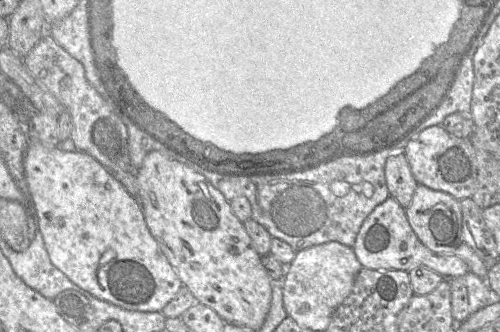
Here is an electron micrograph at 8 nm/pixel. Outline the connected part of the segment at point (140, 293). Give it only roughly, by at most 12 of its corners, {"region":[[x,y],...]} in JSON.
{"region":[[30,142],[51,263],[161,312],[183,285],[138,199],[87,153]]}

